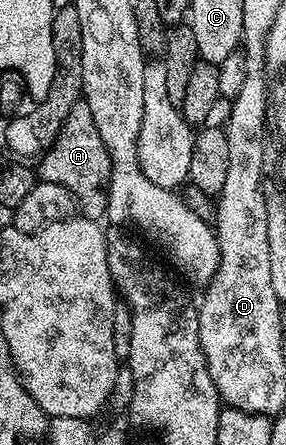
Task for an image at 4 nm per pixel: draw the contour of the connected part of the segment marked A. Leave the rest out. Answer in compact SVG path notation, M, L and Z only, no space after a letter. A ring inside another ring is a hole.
M85 99L76 103L72 111L68 111L68 119L64 119L64 127L56 135L50 148L41 154L42 162L36 165L39 178L48 183L56 183L70 192L79 206L81 216L102 219L106 217L106 194L110 188L110 150L106 148L104 139L100 139L100 131L96 131L96 119L92 119L92 107L88 107Z

